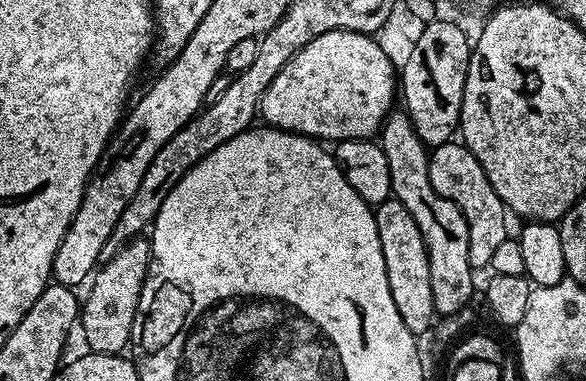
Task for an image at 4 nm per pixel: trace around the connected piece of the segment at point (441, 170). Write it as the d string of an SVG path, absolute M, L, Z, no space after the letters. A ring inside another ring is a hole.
M450 139L430 152L429 174L431 187L463 211L467 219L467 235L471 239L471 267L474 271L484 270L491 263L491 255L495 255L495 247L507 240L507 210L499 195L495 195L495 187L491 187L479 159L475 159L473 152L460 140Z

